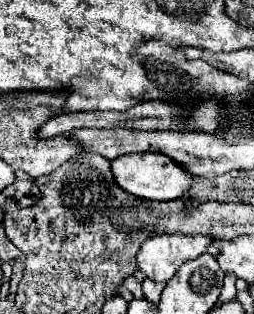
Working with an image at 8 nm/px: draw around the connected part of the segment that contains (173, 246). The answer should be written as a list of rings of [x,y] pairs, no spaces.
[[[154,235],[142,243],[138,267],[152,281],[166,283],[184,261],[202,255],[210,243],[212,237],[208,235]]]

